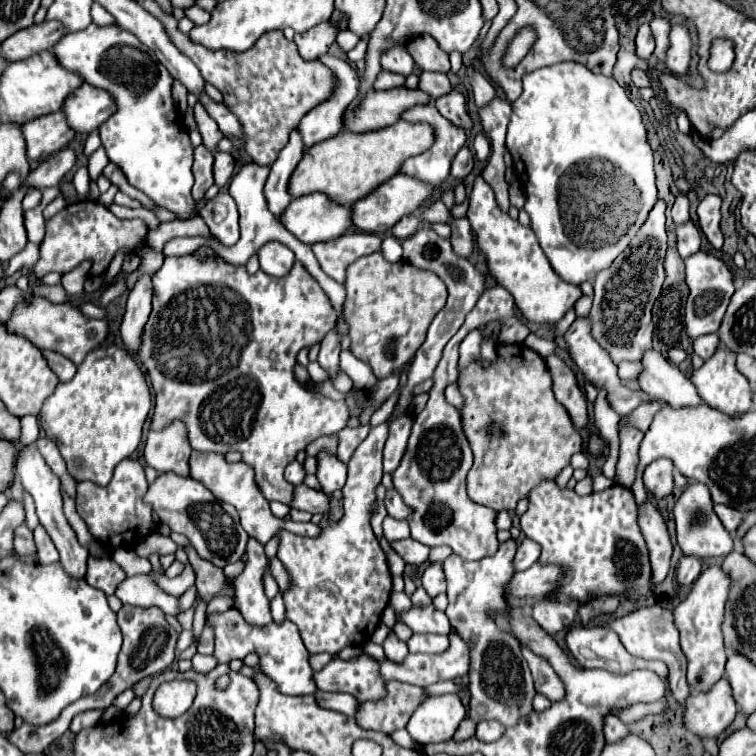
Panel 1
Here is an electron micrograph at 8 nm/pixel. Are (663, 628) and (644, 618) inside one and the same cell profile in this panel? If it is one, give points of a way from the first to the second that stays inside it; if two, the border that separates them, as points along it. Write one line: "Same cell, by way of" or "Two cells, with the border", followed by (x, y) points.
Same cell, by way of (654, 620)

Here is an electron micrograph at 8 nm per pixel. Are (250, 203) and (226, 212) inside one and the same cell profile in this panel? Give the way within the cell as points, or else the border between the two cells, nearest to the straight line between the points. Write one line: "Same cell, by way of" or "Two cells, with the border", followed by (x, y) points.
Two cells, with the border (215, 238), (224, 246), (233, 246), (239, 241), (241, 236), (239, 208), (227, 189)

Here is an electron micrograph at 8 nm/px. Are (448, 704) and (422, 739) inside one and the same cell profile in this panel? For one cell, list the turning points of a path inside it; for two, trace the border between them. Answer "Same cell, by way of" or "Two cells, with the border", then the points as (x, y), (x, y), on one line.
Same cell, by way of (428, 718)

